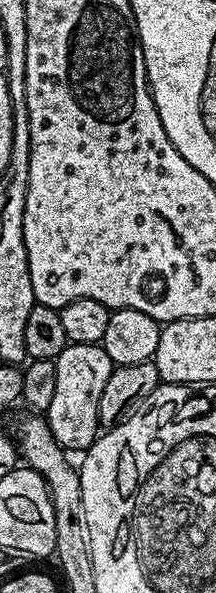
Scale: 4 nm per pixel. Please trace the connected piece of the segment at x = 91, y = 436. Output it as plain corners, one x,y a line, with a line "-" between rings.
69,344
55,358
58,383
46,419
60,447
69,453
83,453
96,441
102,425
98,418
98,402
113,370
113,362
100,344

